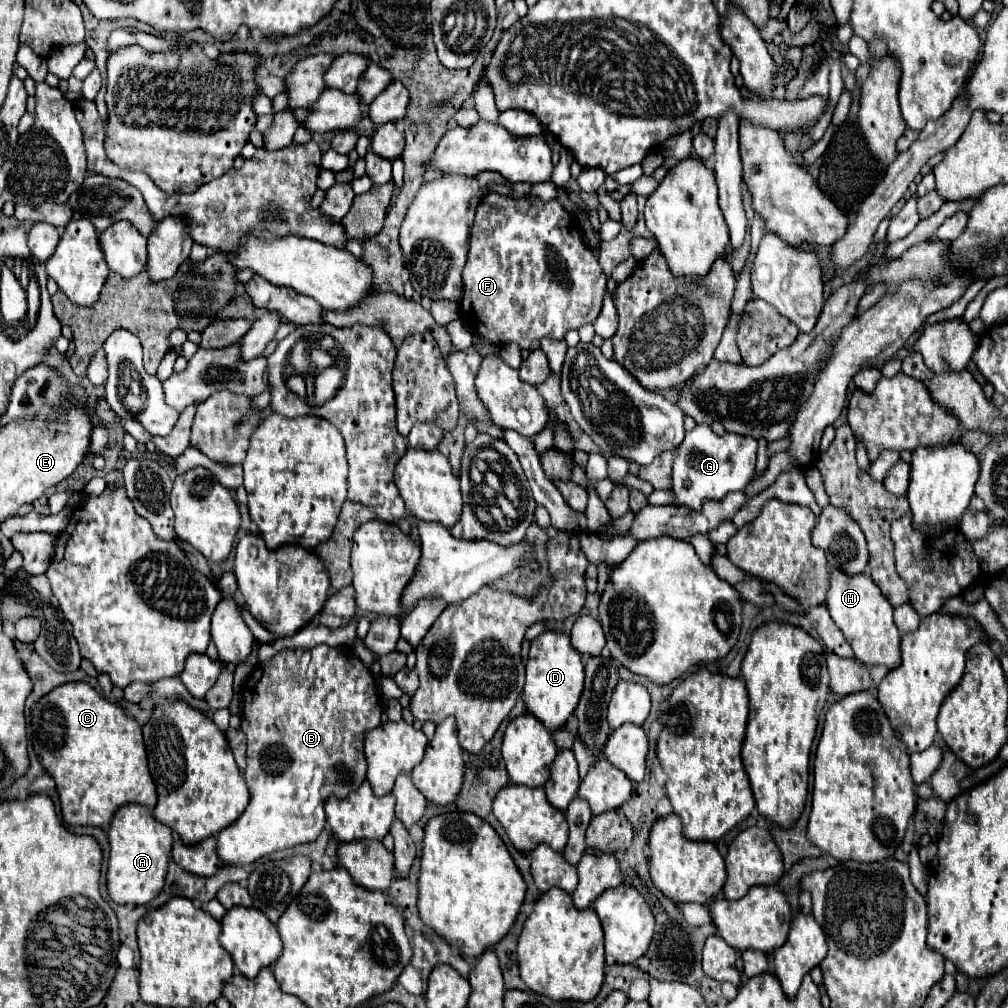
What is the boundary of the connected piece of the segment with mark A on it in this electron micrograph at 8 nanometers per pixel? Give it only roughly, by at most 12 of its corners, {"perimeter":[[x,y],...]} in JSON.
{"perimeter":[[140,804],[112,818],[108,894],[148,904],[168,872],[172,830]]}

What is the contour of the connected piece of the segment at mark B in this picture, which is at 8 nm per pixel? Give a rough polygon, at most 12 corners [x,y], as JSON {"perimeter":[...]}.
{"perimeter":[[280,650],[244,684],[250,804],[224,864],[314,842],[366,780],[374,674]]}

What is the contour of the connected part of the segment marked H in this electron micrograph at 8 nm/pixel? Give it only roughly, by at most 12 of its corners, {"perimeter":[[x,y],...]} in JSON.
{"perimeter":[[832,572],[828,610],[856,658],[894,670],[894,608],[870,576]]}

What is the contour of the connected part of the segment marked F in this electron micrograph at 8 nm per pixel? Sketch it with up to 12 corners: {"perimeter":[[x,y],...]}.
{"perimeter":[[556,200],[478,204],[464,322],[492,344],[592,324],[606,274]]}

